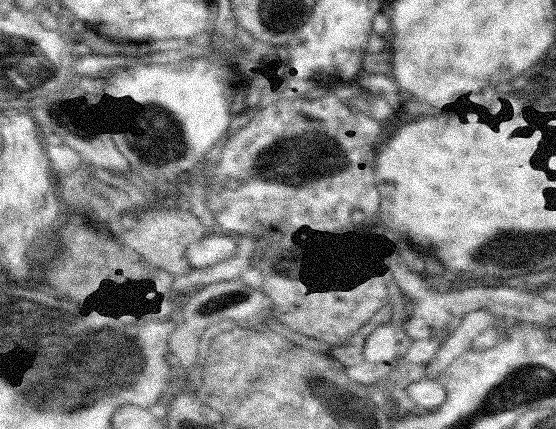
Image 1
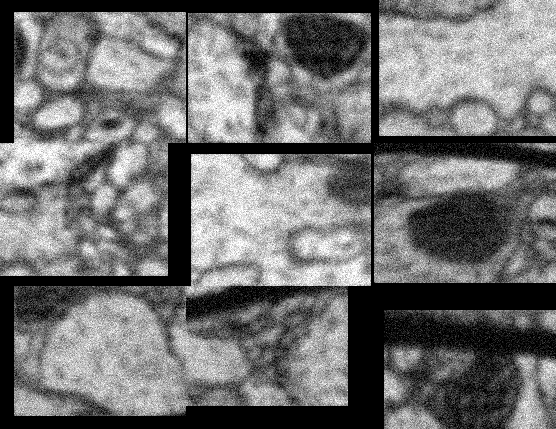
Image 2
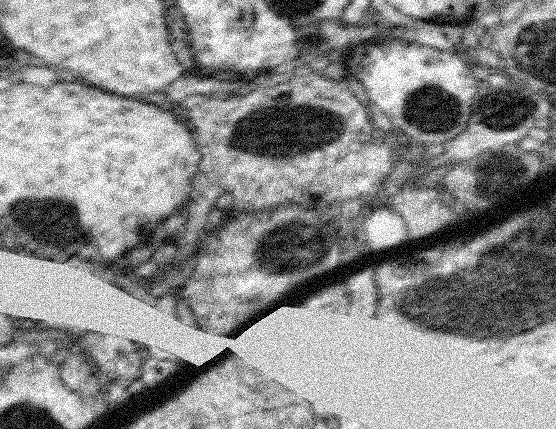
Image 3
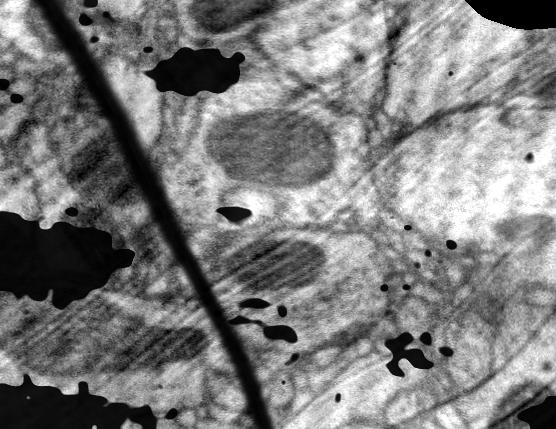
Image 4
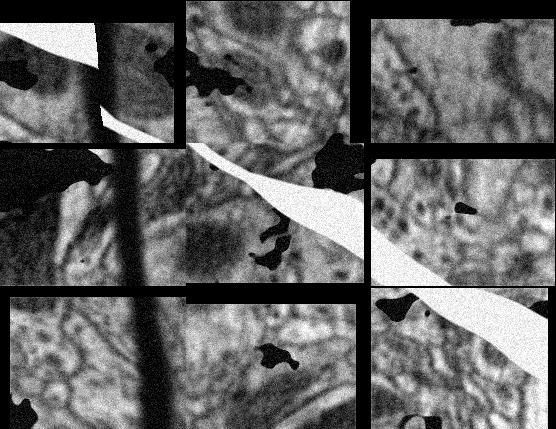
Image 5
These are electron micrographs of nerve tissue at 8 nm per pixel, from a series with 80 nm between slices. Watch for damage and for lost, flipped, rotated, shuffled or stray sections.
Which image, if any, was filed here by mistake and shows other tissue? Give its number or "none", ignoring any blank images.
5

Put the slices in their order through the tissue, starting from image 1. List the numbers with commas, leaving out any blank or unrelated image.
1, 3, 4, 2

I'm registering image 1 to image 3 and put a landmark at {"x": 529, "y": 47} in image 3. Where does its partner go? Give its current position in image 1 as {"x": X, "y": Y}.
{"x": 34, "y": 57}

